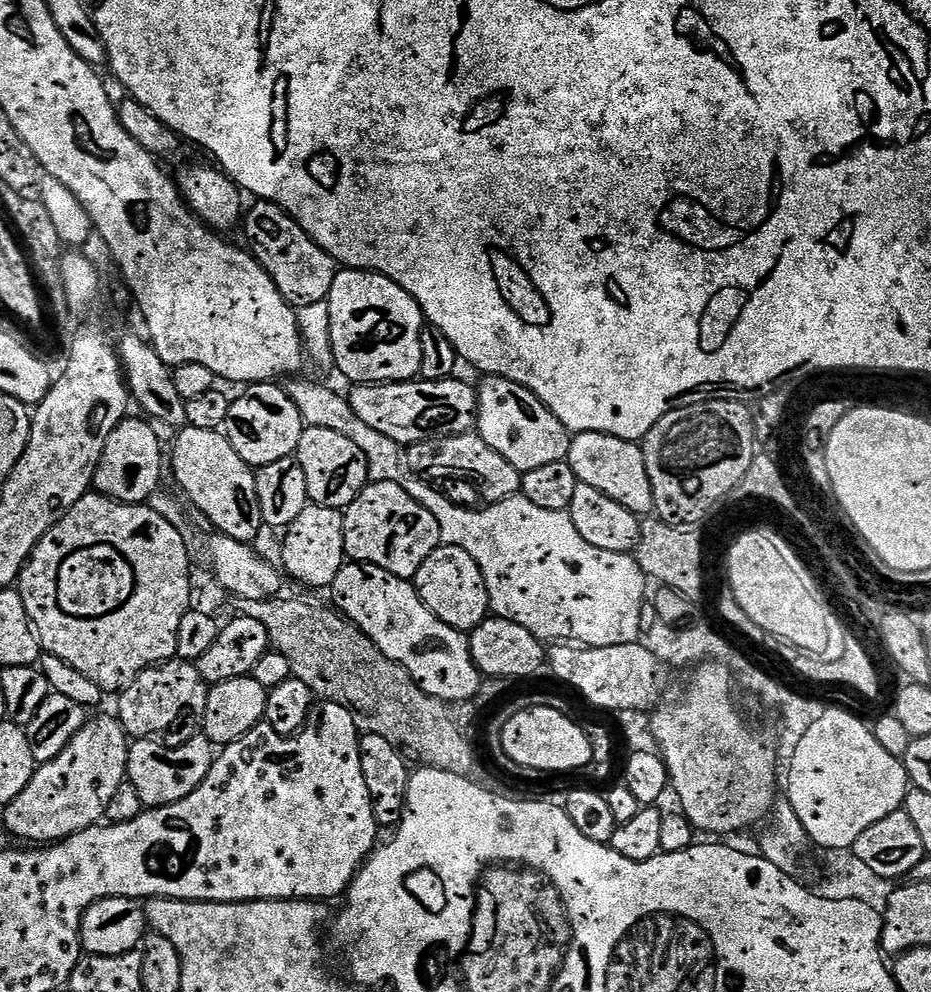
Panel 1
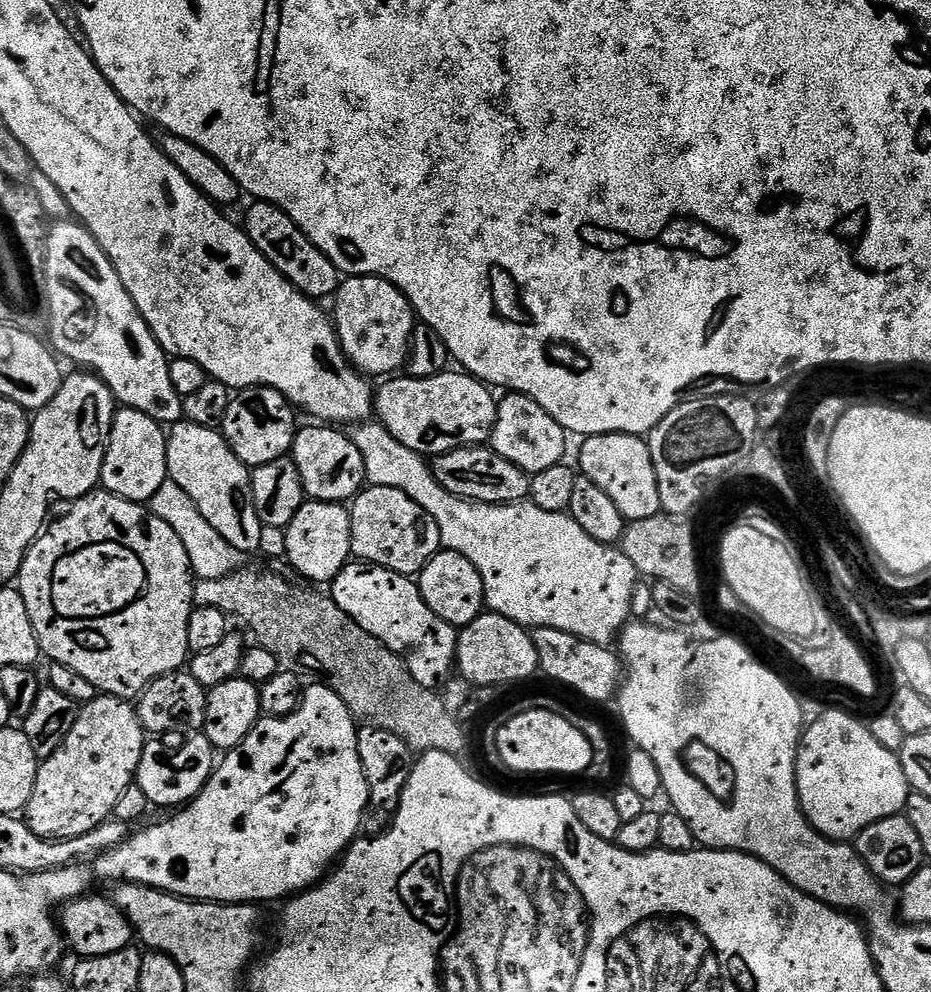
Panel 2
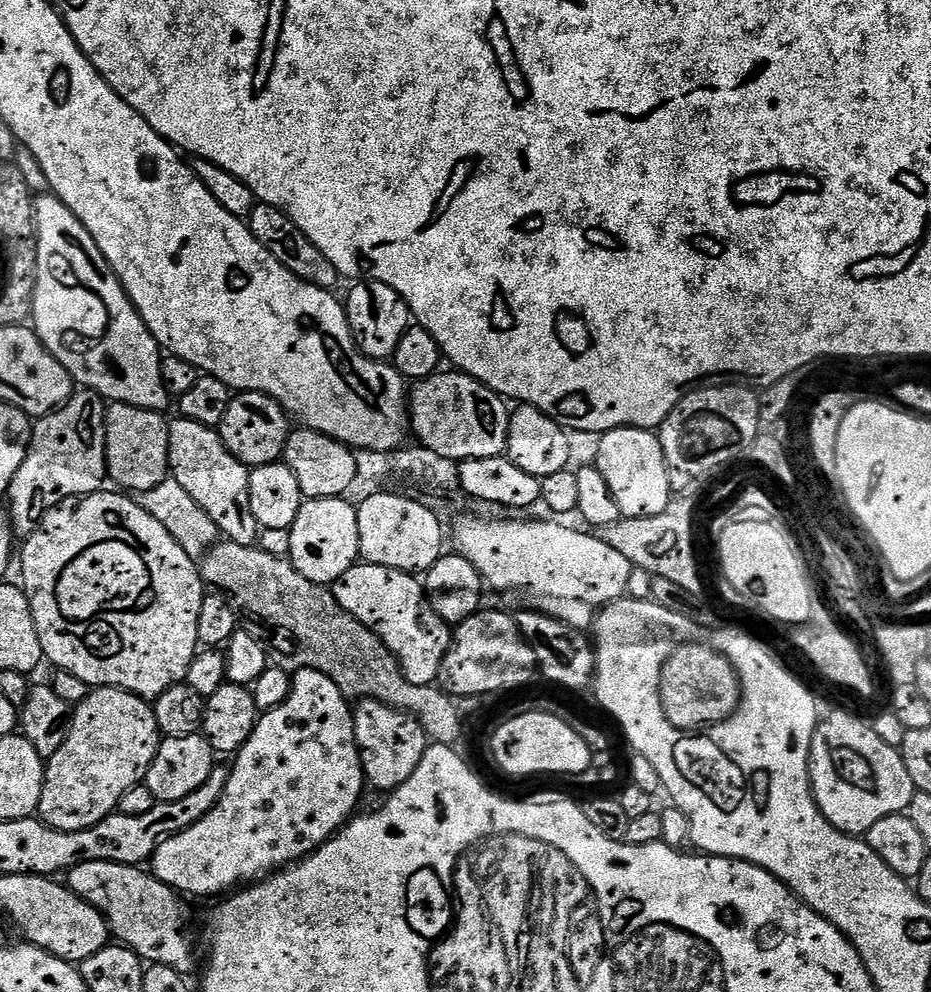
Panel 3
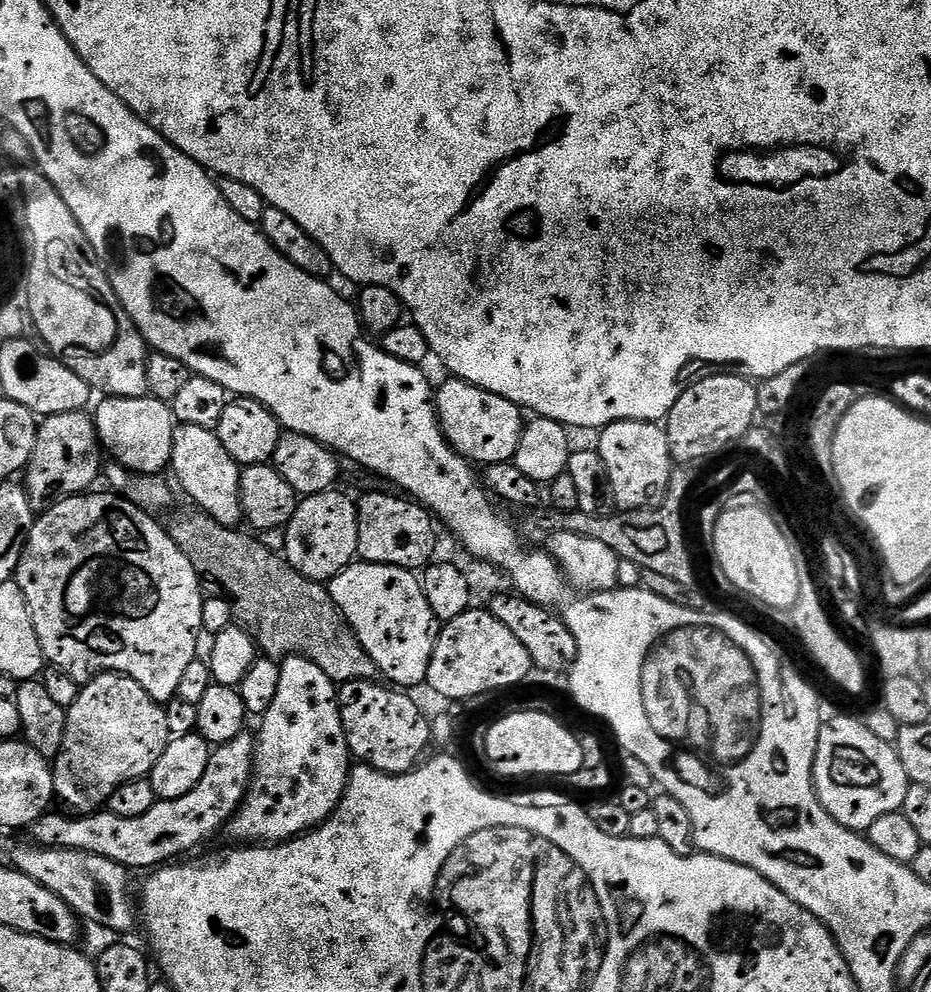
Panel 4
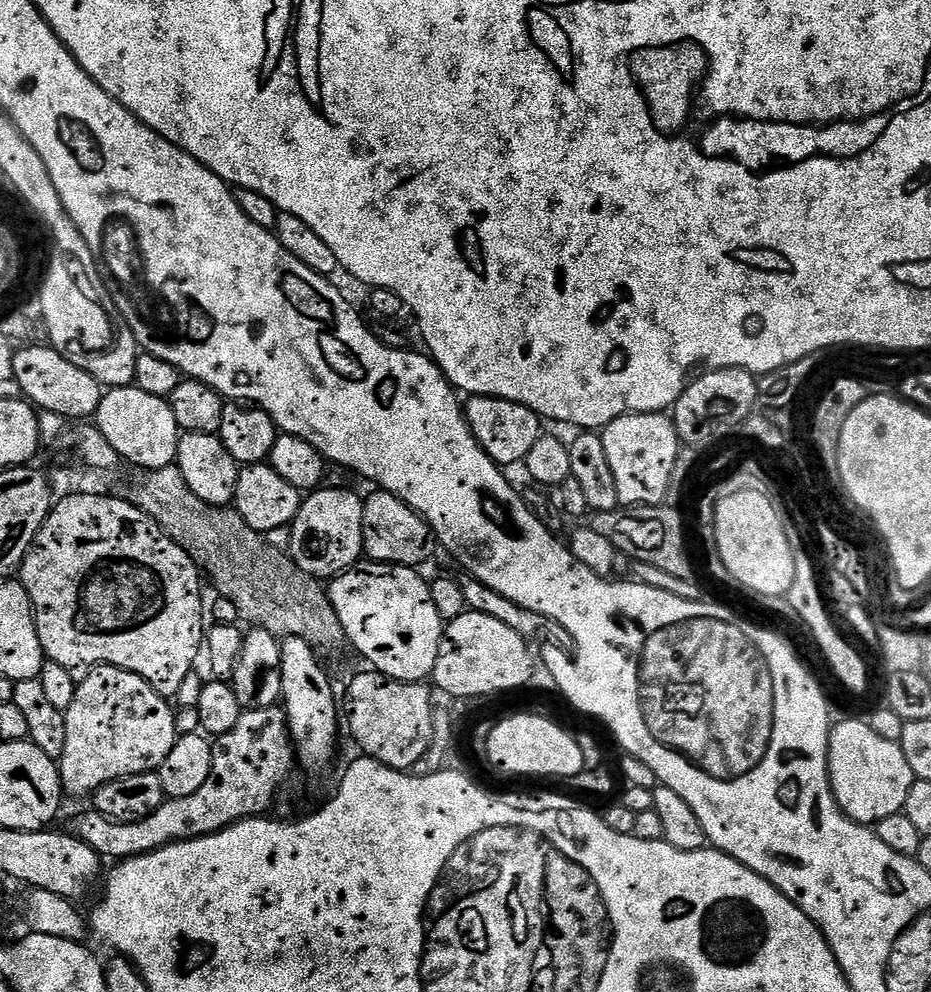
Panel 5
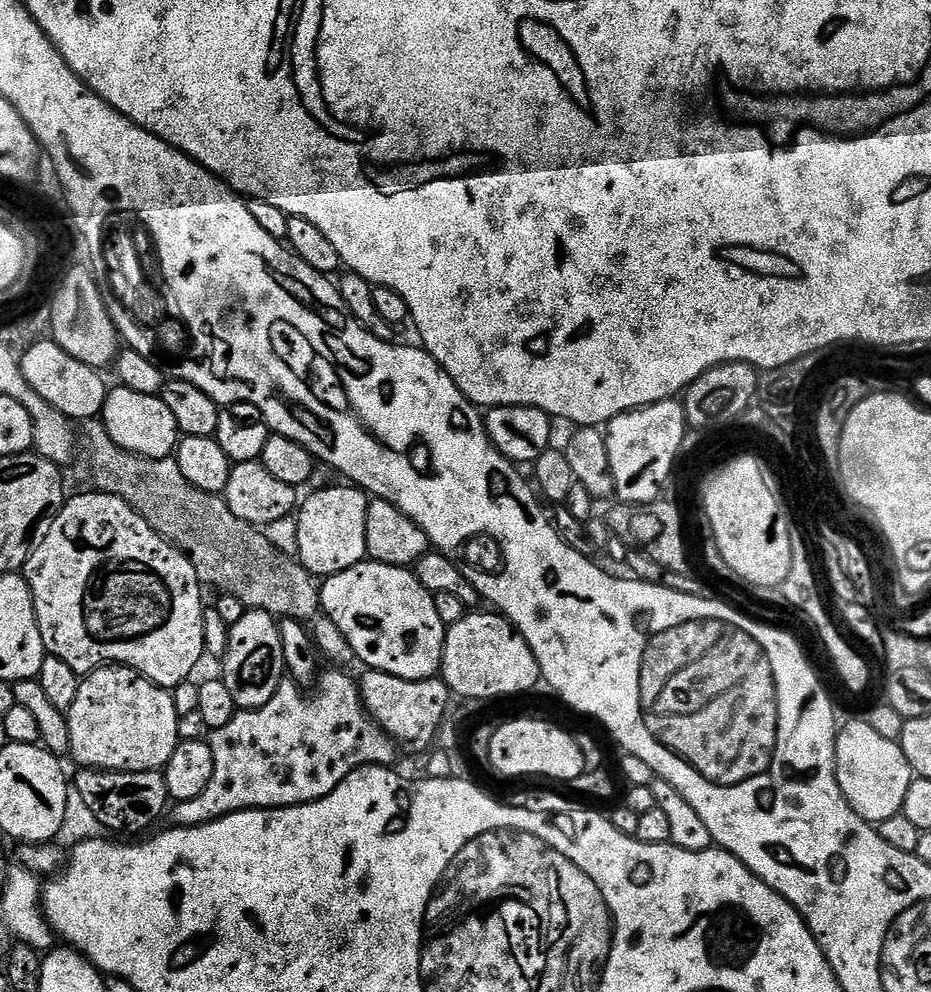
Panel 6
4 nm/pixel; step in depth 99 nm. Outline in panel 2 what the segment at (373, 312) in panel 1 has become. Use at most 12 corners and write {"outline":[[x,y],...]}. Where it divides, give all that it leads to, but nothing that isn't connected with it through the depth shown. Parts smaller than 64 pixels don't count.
{"outline":[[381,276],[337,288],[336,336],[353,368],[405,367],[418,317]]}

